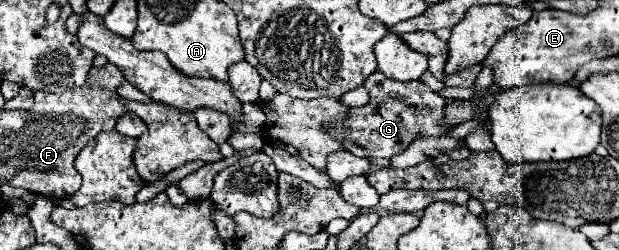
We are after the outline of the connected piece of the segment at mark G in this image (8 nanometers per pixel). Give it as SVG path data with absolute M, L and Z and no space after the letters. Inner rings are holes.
M374 72L364 86L370 92L370 102L362 108L352 108L344 122L328 128L328 134L342 138L344 150L362 158L392 158L404 152L418 136L444 136L448 128L438 122L444 118L444 98L430 90L420 80L398 82Z

